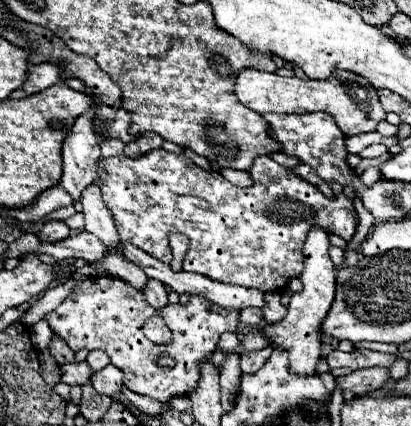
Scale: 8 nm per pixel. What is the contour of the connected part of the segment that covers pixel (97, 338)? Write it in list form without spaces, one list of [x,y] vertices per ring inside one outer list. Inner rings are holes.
[[[94,275],[76,283],[68,299],[50,311],[44,319],[72,351],[102,349],[110,361],[124,371],[124,385],[130,391],[164,403],[176,395],[188,395],[196,387],[200,373],[198,361],[212,355],[224,331],[238,329],[238,317],[238,311],[226,311],[202,295],[192,295],[190,303],[186,305],[176,303],[154,309],[144,301],[142,291],[134,289],[126,281],[112,275]],[[154,315],[160,315],[172,329],[174,341],[170,345],[156,345],[146,339],[142,327]],[[162,355],[172,357],[176,365],[170,369],[160,367],[158,359]]]

